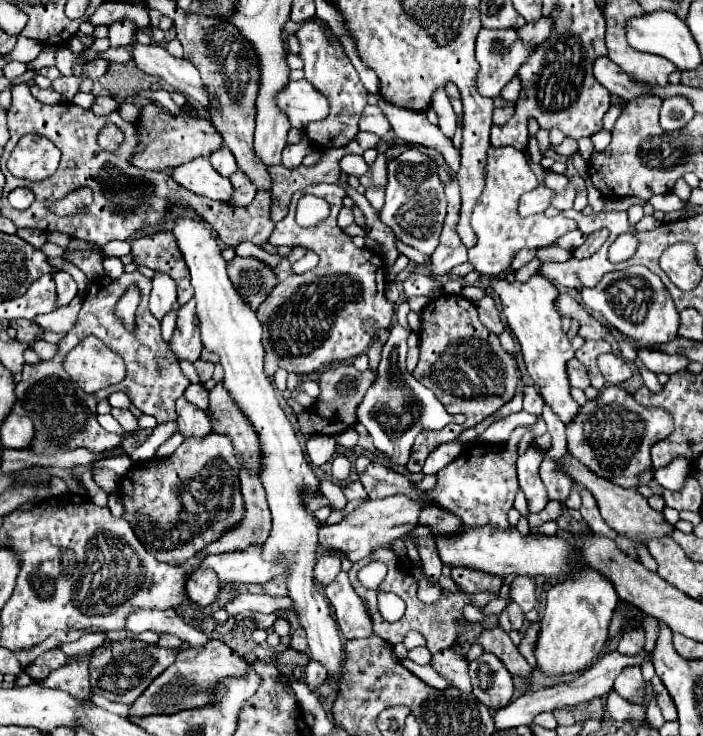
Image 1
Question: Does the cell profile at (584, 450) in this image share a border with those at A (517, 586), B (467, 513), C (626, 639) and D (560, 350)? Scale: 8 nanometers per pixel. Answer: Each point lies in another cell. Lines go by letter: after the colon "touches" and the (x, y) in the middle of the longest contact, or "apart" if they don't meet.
A: apart
B: apart
C: apart
D: touches (574, 415)

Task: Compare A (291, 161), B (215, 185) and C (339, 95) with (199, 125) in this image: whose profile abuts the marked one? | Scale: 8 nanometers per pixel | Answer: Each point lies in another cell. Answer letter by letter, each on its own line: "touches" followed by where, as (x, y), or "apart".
A: apart
B: touches (188, 161)
C: apart

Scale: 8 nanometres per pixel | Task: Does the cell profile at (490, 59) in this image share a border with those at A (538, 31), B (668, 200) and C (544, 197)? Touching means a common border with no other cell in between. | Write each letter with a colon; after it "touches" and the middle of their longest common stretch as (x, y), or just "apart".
A: touches (523, 40)
B: apart
C: apart

